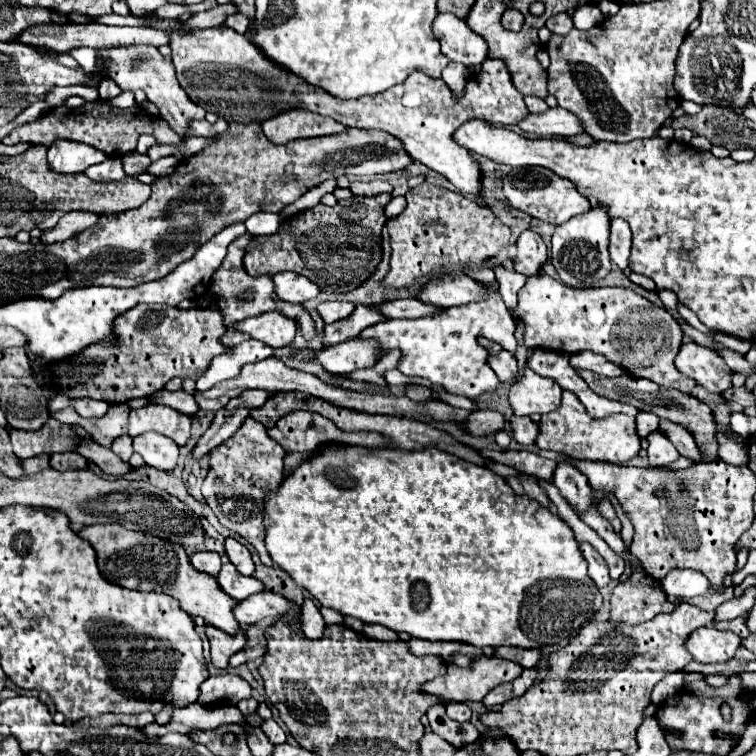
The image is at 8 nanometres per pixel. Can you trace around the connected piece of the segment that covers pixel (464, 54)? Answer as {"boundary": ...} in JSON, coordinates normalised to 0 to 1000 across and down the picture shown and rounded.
{"boundary":[[[581,19],[573,29],[573,45],[583,56],[583,69],[597,82],[610,82],[618,90],[626,90],[647,74],[642,50],[620,40],[618,29],[599,19]]]}

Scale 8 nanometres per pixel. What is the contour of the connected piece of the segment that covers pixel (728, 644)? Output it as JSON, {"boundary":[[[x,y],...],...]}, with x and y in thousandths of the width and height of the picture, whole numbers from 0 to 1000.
{"boundary":[[[943,828],[922,831],[906,847],[909,862],[917,868],[917,873],[927,878],[951,878],[970,870],[978,852],[980,852],[980,844],[975,839],[954,836]]]}

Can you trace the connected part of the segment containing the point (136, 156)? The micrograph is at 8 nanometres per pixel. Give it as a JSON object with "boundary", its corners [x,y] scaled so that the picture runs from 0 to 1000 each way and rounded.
{"boundary":[[[172,201],[160,206],[163,224],[168,233],[179,234],[193,228],[200,212],[196,205],[188,205],[183,201]]]}

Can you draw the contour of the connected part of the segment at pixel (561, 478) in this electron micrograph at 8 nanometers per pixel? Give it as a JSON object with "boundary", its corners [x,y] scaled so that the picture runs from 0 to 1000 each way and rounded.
{"boundary":[[[739,611],[731,627],[731,640],[739,646],[742,656],[753,664],[753,669],[766,680],[776,677],[784,667],[784,648],[779,648],[776,632],[763,624],[761,616],[750,611]]]}

